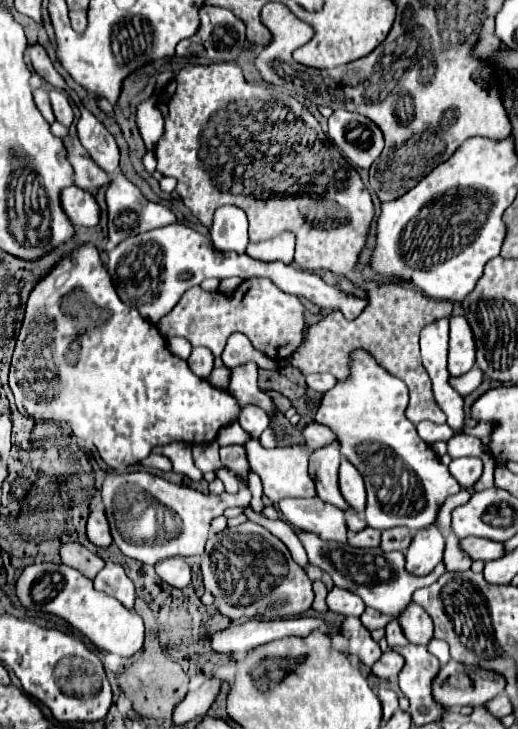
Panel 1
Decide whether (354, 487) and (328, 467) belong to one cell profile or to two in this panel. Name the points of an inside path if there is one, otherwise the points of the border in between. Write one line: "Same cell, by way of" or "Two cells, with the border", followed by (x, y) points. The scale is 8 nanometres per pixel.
Two cells, with the border (343, 457), (337, 475), (338, 484), (344, 500), (351, 508), (351, 512)

